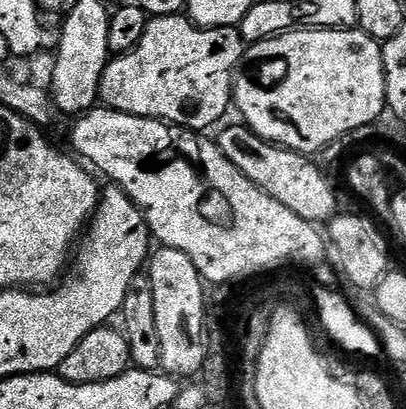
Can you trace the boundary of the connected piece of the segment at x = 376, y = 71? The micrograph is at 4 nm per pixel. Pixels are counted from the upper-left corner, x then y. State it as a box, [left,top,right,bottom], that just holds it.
[233,29,388,153]

